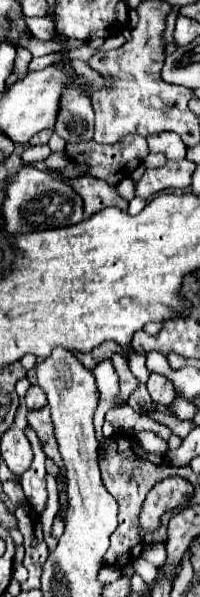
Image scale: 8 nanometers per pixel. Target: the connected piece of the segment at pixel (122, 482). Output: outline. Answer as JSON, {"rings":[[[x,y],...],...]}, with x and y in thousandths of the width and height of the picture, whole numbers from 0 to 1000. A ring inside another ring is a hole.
{"rings":[[[635,732],[525,735],[515,762],[525,762],[505,772],[515,812],[575,832],[575,839],[595,846],[595,859],[585,859],[595,879],[555,896],[555,916],[525,930],[525,943],[605,953],[625,946],[655,946],[655,940],[685,940],[725,913],[825,906],[815,889],[715,889],[715,883],[695,879],[695,859],[705,859],[735,826],[775,816],[785,806],[815,806],[855,796],[915,796],[915,789],[775,789],[775,765],[755,759],[735,759],[685,739],[635,735]]]}

